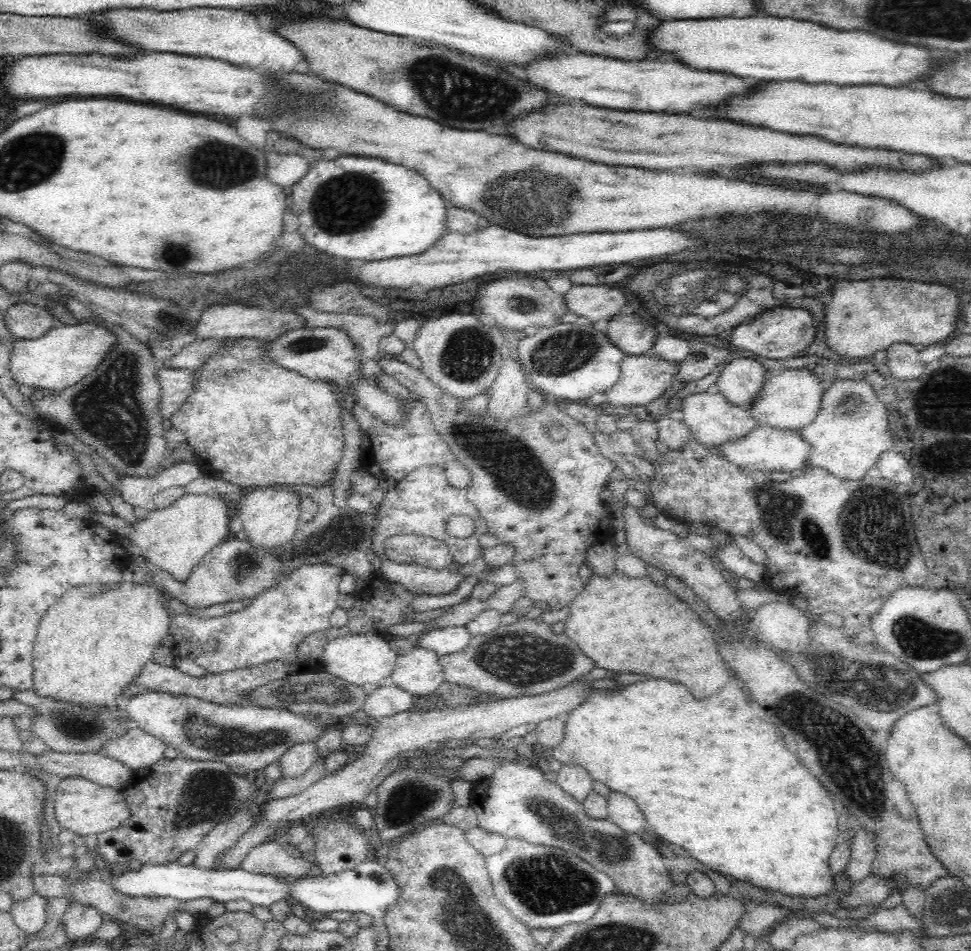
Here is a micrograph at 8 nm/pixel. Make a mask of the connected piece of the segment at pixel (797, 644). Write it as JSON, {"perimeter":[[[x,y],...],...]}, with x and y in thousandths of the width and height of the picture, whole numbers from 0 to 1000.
{"perimeter":[[[789,633],[773,642],[781,672],[804,686],[827,687],[833,678],[835,649],[812,633]]]}

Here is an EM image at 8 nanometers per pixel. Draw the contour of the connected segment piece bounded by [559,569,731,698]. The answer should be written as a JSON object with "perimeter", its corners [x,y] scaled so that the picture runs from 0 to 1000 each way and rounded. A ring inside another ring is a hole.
{"perimeter":[[[634,598],[627,605],[610,605],[602,615],[601,623],[597,623],[592,631],[586,636],[585,649],[578,655],[577,661],[583,666],[583,669],[593,677],[597,678],[597,685],[601,689],[608,691],[616,702],[622,702],[632,707],[655,707],[655,709],[669,709],[674,713],[686,713],[686,715],[694,715],[704,719],[717,734],[725,734],[725,732],[733,732],[737,730],[744,721],[746,721],[753,711],[752,703],[747,698],[747,695],[739,685],[739,676],[735,671],[734,662],[721,650],[721,647],[711,639],[711,636],[698,627],[694,626],[686,616],[678,615],[671,611],[671,607],[667,603],[660,607],[647,607]]]}

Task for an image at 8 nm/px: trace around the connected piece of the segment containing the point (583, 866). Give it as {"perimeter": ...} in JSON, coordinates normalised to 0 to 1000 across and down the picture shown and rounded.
{"perimeter":[[[523,880],[519,892],[502,900],[499,907],[511,944],[531,966],[546,976],[572,977],[579,973],[604,970],[617,956],[622,942],[632,938],[630,936],[633,934],[632,926],[624,918],[614,915],[590,896],[550,887],[536,880]]]}

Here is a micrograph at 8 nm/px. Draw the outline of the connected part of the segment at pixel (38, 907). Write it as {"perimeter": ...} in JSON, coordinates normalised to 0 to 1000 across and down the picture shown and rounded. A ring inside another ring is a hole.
{"perimeter":[[[33,939],[28,945],[13,947],[10,960],[16,974],[29,982],[37,982],[47,970],[47,945]]]}

